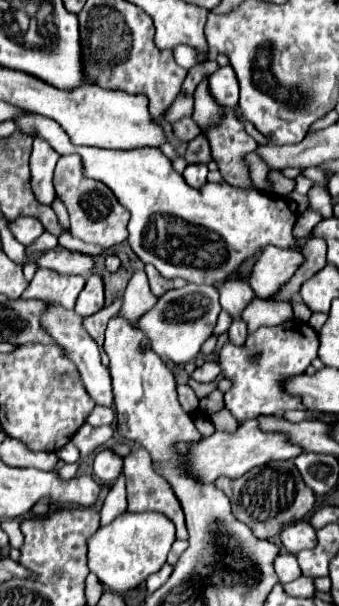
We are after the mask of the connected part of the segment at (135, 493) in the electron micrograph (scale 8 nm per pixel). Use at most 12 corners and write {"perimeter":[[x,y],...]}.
{"perimeter":[[144,448],[124,458],[128,510],[168,516],[188,540],[170,484],[156,476]]}

